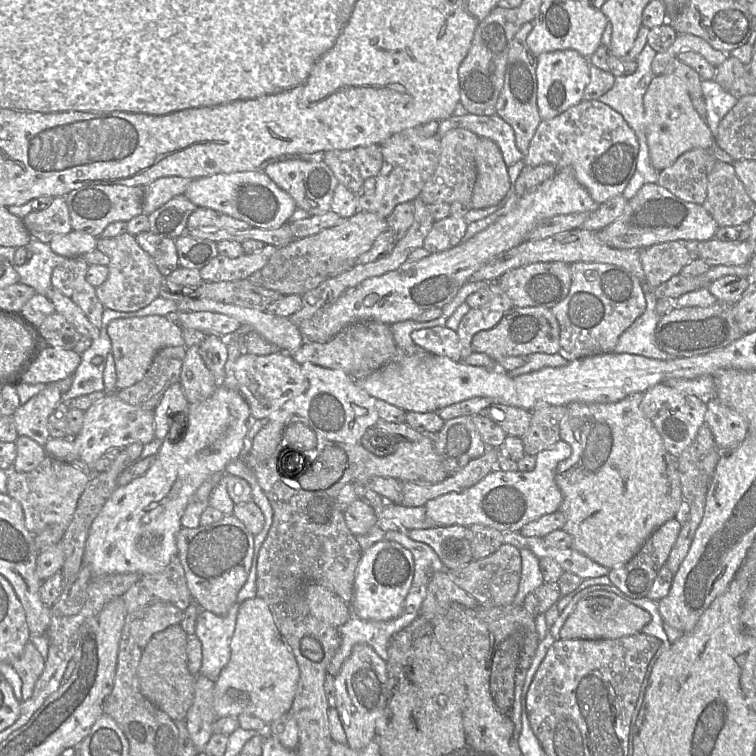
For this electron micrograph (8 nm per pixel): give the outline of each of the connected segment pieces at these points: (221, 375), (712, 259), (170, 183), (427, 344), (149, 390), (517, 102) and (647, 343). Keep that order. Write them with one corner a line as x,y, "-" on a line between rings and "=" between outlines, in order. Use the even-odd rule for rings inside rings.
207,335
199,345
199,353
210,370
216,386
223,386
226,378
225,364
228,356
226,339
218,335
=
712,238
699,242
698,258
710,267
716,265
744,265
747,264
753,250
748,241
722,241
=
169,176
162,177
143,187
143,213
150,215
170,199
185,192
192,179
=
446,326
415,330
411,333
411,338
428,353
446,356
455,362
462,361
459,337
=
171,346
160,349
144,377
137,383
116,392
124,402
142,409
154,410
165,391
180,382
186,347
=
534,22
525,23
516,33
508,52
504,85
496,103
496,114
505,120
514,130
518,149
525,155
530,141
542,118
537,106
537,57
530,50
527,38
=
646,292
646,308
620,336
614,353
629,353
648,358
668,360
674,358
662,351
655,338
655,330
661,316
656,311
657,298
654,293

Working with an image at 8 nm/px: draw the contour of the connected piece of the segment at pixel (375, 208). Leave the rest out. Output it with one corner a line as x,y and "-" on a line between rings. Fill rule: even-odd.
413,127
396,133
383,142
380,145
383,163
375,177
375,189
372,193
357,195
357,211
372,212
387,218
398,204
411,202
418,197
437,167
441,149
440,139
437,135
422,136
418,127

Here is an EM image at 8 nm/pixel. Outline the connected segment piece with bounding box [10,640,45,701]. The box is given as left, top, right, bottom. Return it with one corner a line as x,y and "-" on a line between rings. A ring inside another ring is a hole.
29,640
23,652
10,662
22,680
22,700
31,698
37,680
45,668
45,660

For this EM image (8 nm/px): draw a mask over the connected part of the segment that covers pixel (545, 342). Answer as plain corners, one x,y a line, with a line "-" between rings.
513,307
495,327
476,333
471,348
473,352
487,354
495,362
511,356
555,354
560,349
560,326
554,314
546,307

